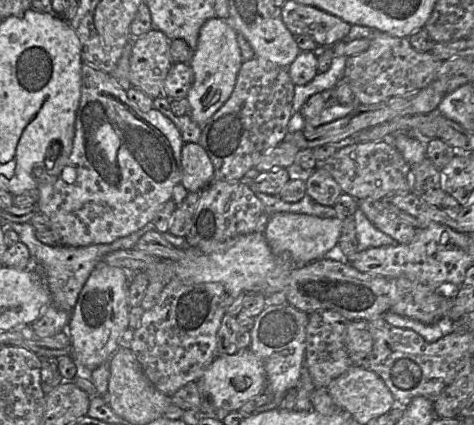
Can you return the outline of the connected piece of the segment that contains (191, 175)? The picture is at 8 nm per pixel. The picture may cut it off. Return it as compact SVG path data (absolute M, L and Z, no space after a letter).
M184 143L181 151L182 180L186 190L200 192L214 179L214 168L205 149L199 143Z

